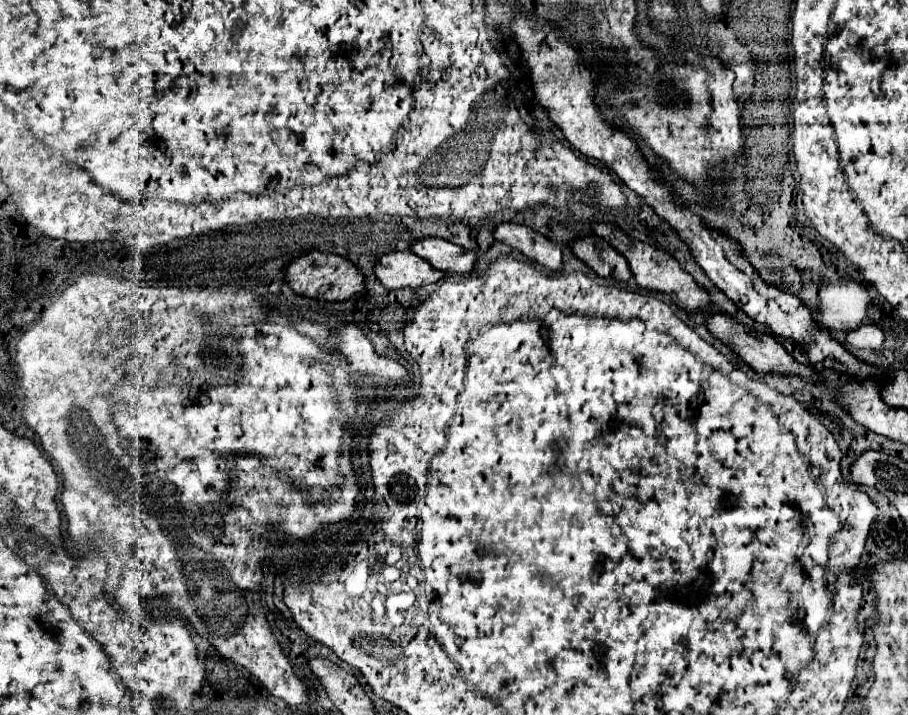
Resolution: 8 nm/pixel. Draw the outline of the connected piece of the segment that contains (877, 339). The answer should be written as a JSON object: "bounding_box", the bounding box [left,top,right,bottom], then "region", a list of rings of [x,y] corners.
{"bounding_box":[845,325,885,351],"region":[[[861,325],[845,335],[845,345],[849,349],[873,349],[881,351],[885,345],[885,333],[877,325]]]}

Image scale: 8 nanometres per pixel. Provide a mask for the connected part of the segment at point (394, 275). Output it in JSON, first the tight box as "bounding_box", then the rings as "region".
{"bounding_box":[375,251,445,289],"region":[[[411,251],[383,255],[375,267],[375,275],[387,289],[417,289],[423,285],[433,285],[445,277],[443,271],[437,271],[431,263]]]}

